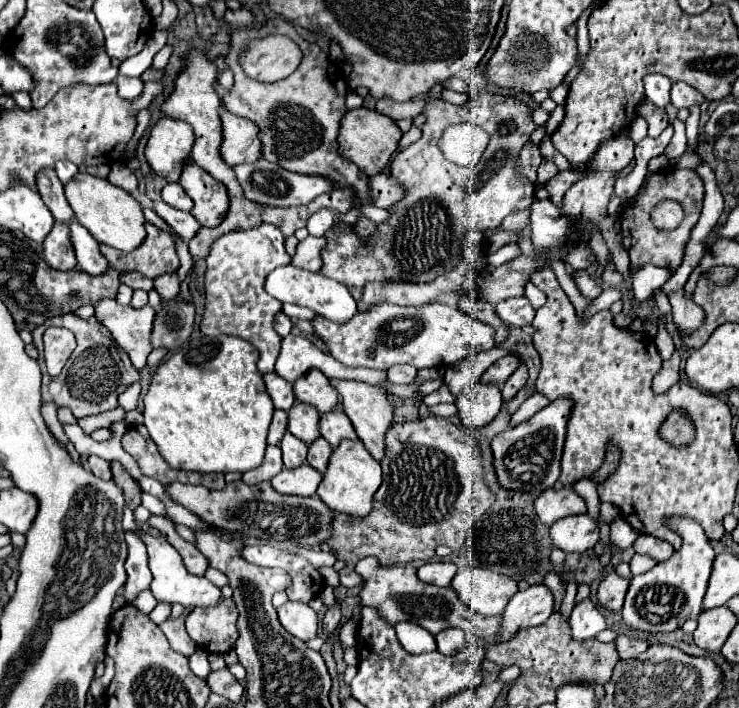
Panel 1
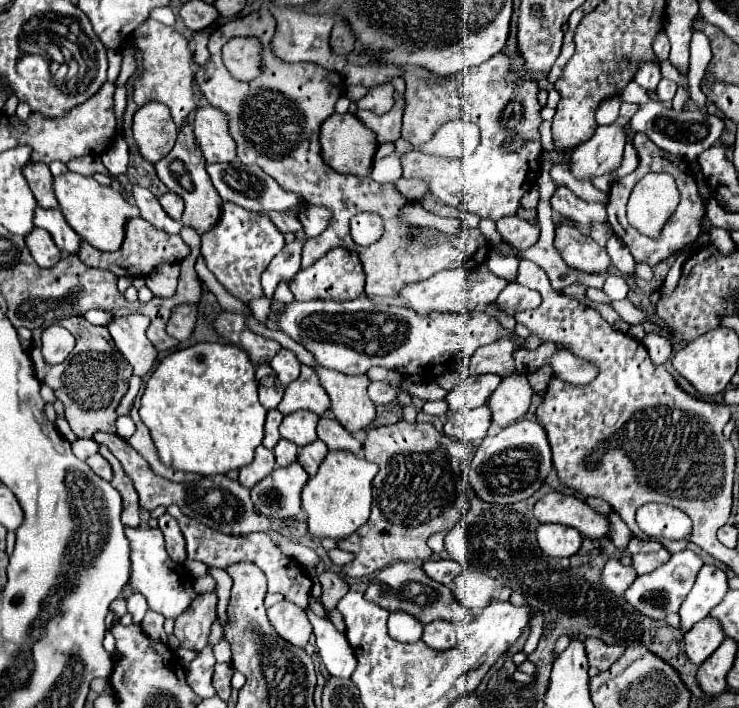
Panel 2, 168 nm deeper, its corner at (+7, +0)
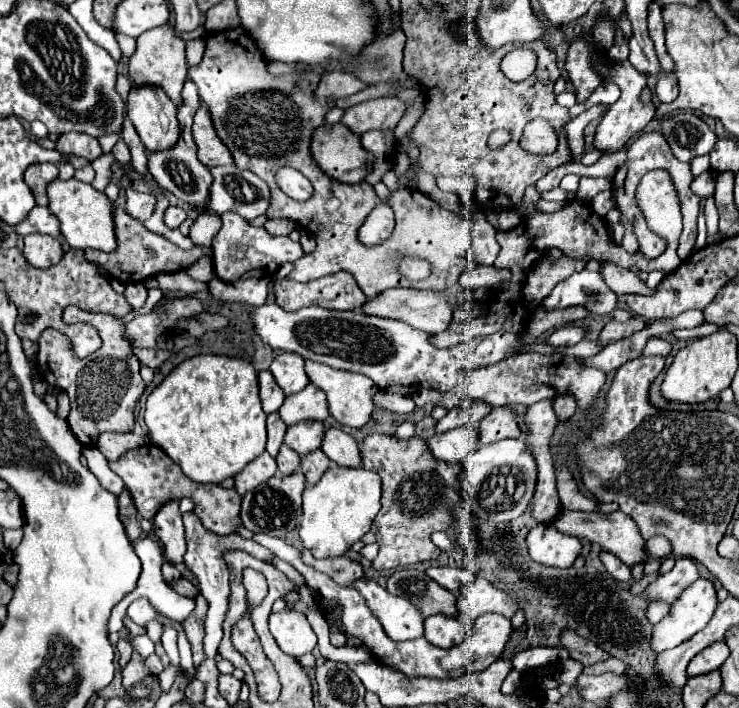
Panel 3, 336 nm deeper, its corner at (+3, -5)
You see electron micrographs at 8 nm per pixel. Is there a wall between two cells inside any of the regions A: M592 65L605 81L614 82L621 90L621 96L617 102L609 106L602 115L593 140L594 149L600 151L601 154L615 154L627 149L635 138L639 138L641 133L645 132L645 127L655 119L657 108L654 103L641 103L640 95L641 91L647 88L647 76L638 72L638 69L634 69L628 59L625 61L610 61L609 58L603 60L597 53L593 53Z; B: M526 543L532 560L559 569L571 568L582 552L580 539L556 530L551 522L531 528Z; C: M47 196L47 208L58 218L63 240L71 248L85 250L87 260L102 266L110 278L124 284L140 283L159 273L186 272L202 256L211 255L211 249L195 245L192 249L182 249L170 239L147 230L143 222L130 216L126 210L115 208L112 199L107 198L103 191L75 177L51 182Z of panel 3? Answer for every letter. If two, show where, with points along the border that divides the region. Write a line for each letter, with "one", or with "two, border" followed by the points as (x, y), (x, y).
A: one
B: one
C: two, border (115, 208), (113, 224), (117, 245), (114, 250), (85, 250)

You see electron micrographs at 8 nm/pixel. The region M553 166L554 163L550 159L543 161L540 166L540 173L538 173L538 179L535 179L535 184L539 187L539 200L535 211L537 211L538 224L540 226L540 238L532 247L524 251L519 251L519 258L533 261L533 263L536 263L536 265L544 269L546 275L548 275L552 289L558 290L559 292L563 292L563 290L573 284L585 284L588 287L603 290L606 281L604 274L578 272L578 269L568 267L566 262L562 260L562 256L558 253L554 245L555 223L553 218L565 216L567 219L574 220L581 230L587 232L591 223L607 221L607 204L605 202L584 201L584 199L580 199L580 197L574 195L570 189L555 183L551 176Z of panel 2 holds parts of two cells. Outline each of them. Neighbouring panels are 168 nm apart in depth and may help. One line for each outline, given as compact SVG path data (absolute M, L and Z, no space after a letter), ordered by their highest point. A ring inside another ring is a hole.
M550 159L543 161L540 166L540 173L538 173L538 179L535 179L535 184L539 187L539 200L535 211L537 211L538 224L540 226L540 238L536 244L532 245L532 247L525 249L524 251L519 251L519 258L533 261L533 263L536 263L536 265L539 265L540 268L544 269L546 275L548 275L552 289L558 290L559 292L563 292L563 290L569 288L569 286L572 286L573 284L585 284L588 287L603 290L606 281L606 276L604 274L587 274L578 272L578 269L568 267L554 245L555 223L553 220L554 214L550 199L558 189L559 185L552 180L551 169L553 166L554 163Z
M559 185L550 199L554 217L565 216L574 220L583 231L588 231L593 222L607 221L607 204L589 202L574 195L570 189Z

